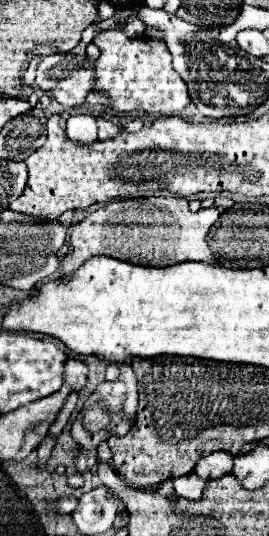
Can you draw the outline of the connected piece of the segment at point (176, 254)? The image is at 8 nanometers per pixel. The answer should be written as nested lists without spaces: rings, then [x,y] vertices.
[[[150,196],[150,198],[132,198],[132,200],[120,200],[120,202],[108,202],[106,206],[98,208],[90,216],[86,216],[84,222],[72,226],[72,250],[64,256],[62,260],[62,274],[72,274],[76,272],[88,258],[94,256],[110,256],[118,258],[130,264],[140,264],[140,266],[172,266],[188,260],[196,262],[208,262],[216,264],[216,256],[212,254],[206,236],[210,228],[214,226],[214,216],[218,218],[214,208],[200,208],[198,212],[188,210],[188,200],[186,198],[176,198],[176,196]]]

